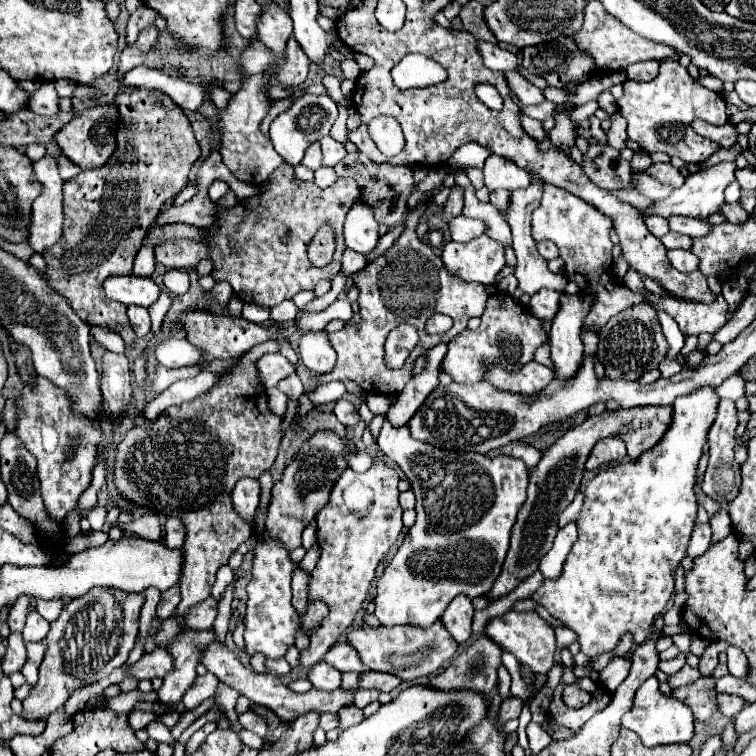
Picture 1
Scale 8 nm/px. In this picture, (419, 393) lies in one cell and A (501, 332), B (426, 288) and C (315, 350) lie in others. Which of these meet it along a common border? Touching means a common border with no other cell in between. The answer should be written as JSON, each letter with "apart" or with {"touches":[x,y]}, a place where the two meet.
{"A":{"touches":[444,357]},"B":{"touches":[437,343]},"C":"apart"}

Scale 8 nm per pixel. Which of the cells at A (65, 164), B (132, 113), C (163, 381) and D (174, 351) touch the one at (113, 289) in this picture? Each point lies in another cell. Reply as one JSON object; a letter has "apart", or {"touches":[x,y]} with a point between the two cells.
{"A":"apart","B":{"touches":[106,294]},"C":"apart","D":"apart"}

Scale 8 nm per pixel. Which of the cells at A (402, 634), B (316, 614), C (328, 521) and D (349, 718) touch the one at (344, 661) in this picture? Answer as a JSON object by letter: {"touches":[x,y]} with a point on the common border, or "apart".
{"A":{"touches":[358,655]},"B":"apart","C":{"touches":[328,649]},"D":"apart"}

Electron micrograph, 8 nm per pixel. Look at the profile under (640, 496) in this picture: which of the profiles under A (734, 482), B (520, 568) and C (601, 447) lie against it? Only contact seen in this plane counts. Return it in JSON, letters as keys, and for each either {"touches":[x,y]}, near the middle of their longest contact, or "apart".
{"A":{"touches":[713,421]},"B":{"touches":[660,438]},"C":{"touches":[612,462]}}

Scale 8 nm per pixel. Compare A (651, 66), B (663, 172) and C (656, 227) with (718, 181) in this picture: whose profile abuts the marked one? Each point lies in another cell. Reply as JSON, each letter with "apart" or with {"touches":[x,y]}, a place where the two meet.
{"A":"apart","B":{"touches":[680,186]},"C":{"touches":[658,215]}}

